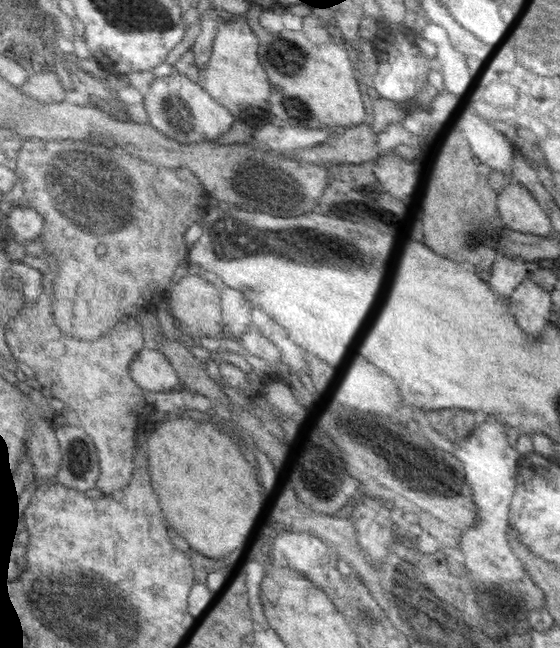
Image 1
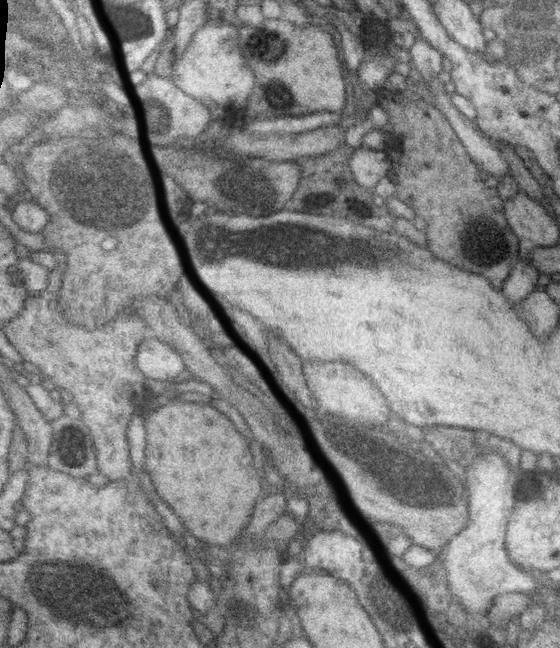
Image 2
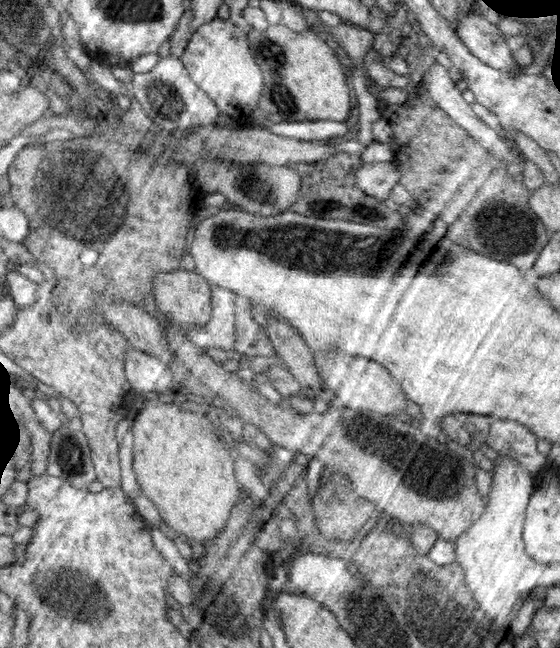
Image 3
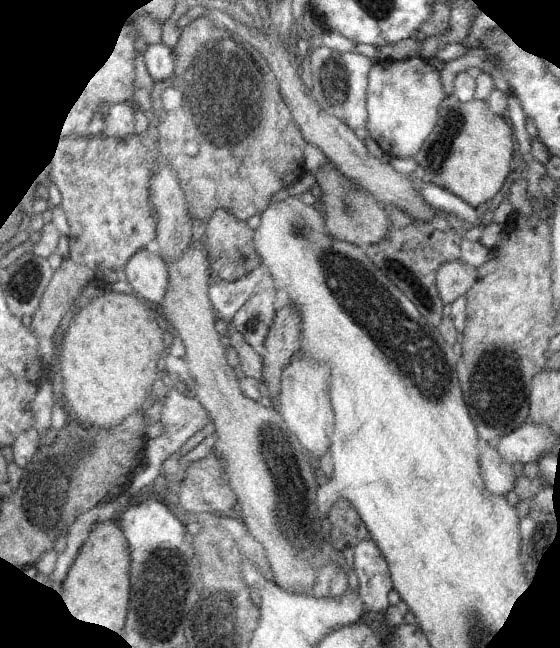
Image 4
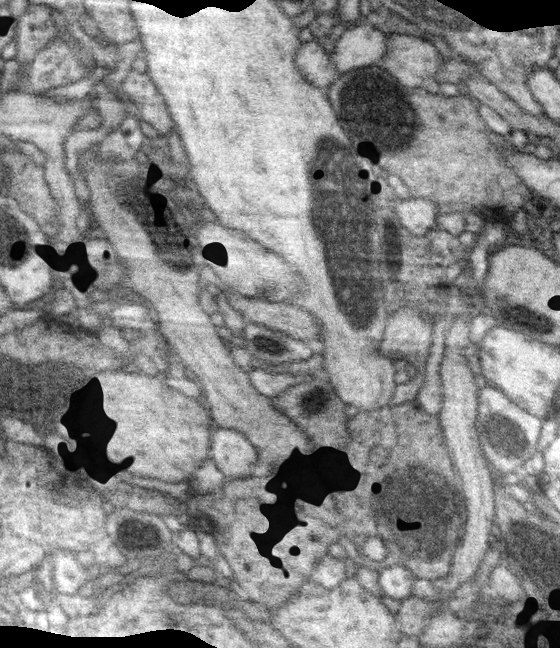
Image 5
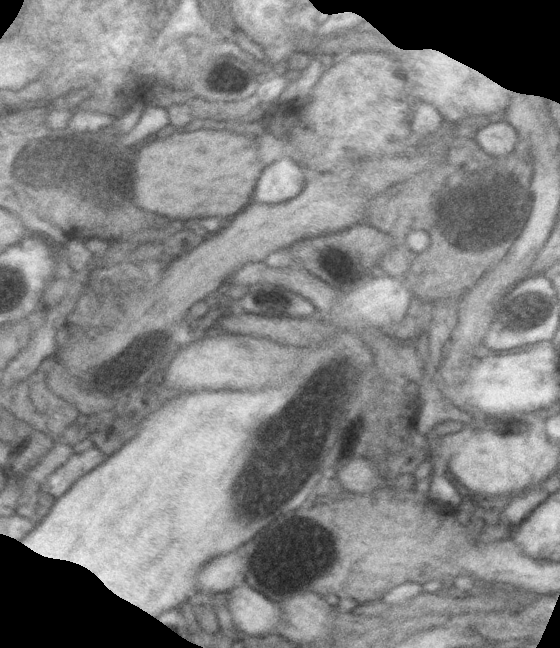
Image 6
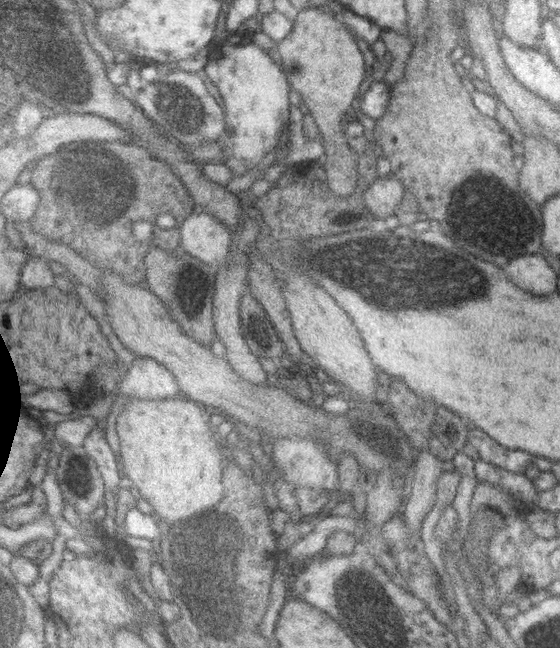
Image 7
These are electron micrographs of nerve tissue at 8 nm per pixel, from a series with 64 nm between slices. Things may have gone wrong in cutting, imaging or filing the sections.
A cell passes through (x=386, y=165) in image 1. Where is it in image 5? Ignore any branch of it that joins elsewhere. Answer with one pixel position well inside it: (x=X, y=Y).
(x=417, y=214)

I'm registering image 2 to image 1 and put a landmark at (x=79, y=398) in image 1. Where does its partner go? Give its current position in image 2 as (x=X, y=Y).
(x=74, y=387)

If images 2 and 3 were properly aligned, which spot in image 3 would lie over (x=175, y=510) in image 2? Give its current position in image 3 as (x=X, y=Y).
(x=158, y=511)

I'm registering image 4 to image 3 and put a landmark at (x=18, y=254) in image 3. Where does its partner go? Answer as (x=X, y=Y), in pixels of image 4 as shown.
(x=141, y=91)

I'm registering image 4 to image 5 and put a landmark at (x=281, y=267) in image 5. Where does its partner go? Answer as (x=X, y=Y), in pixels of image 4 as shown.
(x=330, y=363)

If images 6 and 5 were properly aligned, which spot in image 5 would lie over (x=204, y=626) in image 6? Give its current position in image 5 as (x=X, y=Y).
(x=326, y=13)

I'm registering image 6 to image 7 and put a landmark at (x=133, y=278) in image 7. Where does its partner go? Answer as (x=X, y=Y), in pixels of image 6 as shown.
(x=377, y=212)

